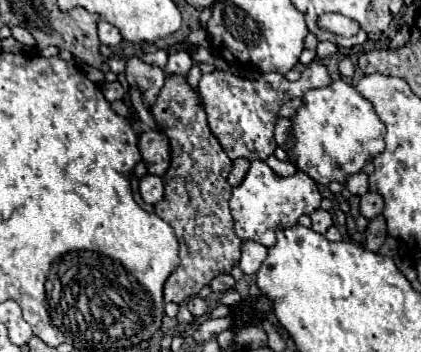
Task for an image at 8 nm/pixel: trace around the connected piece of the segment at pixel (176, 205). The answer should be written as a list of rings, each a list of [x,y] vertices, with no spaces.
[[[167,76],[163,90],[157,96],[155,106],[151,106],[151,114],[155,120],[163,126],[163,132],[169,136],[171,142],[171,166],[163,176],[165,184],[165,196],[161,202],[155,204],[155,214],[171,224],[175,230],[175,236],[179,240],[179,268],[167,278],[165,282],[165,302],[181,304],[191,296],[197,296],[205,284],[211,284],[211,280],[221,272],[231,272],[231,268],[239,262],[241,256],[241,240],[233,232],[233,216],[229,214],[229,198],[231,198],[231,186],[227,184],[227,176],[231,170],[231,160],[217,142],[217,138],[211,134],[207,126],[207,116],[203,106],[199,106],[197,94],[189,88],[187,80],[181,76]]]

